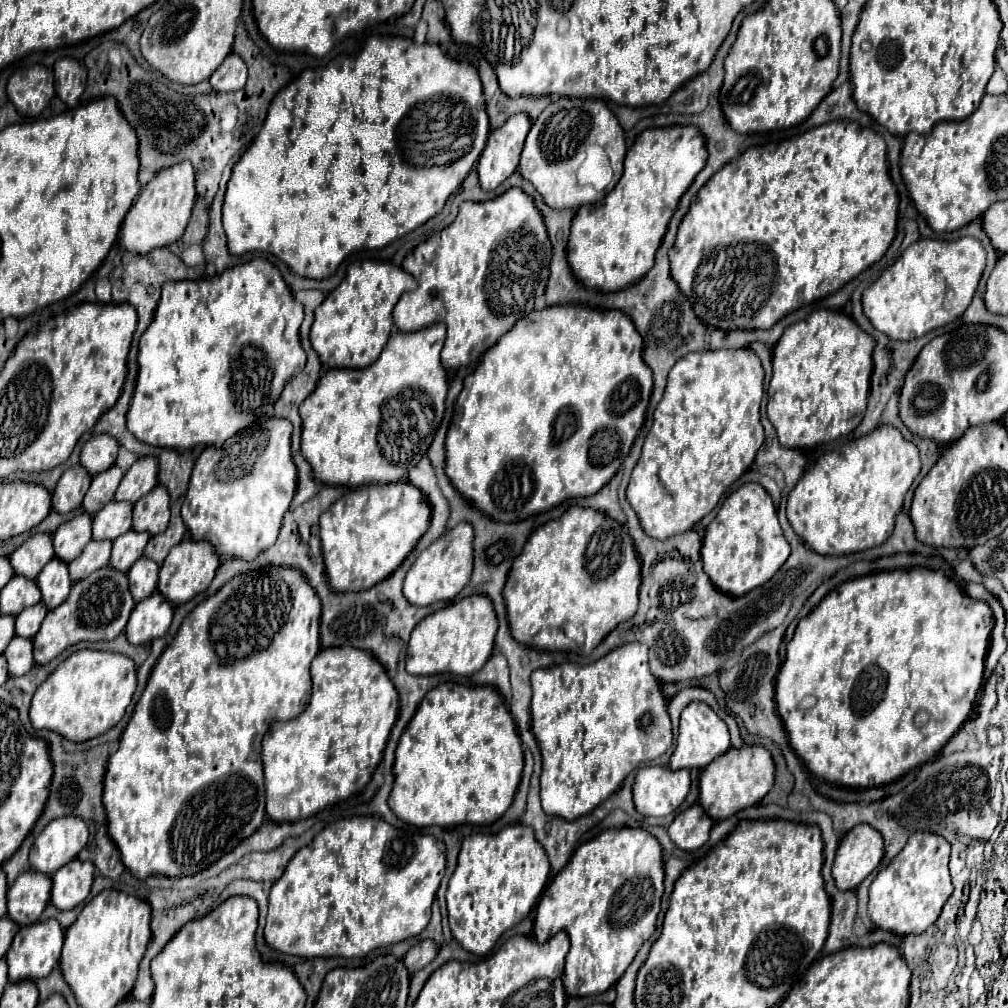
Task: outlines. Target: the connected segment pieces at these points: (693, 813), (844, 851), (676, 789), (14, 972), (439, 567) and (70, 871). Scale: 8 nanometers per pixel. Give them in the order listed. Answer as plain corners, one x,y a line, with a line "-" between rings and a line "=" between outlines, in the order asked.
691,805
681,811
675,821
669,825
671,841
683,851
695,851
709,839
709,831
713,827
713,819
705,815
701,805
=
869,825
853,827
841,841
835,863
833,879
843,891
853,891
881,861
883,837
=
641,767
633,783
635,809
645,817
663,817
673,813
689,793
689,771
671,771
669,767
=
49,919
43,923
33,923
29,927
21,927
5,957
7,967
9,967
9,981
11,983
25,981
25,979
37,981
41,977
47,977
51,973
51,969
59,963
61,947
63,947
63,929
55,919
=
459,523
455,529
447,531
441,539
433,541
415,559
403,581
403,595
409,603
427,607
437,601
451,601
467,583
473,571
473,527
469,523
=
79,859
69,861
53,875
53,889
49,901
63,911
77,907
91,891
93,873
95,873
93,863

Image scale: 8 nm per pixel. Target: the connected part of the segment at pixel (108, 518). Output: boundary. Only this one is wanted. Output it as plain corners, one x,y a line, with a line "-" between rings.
107,503
95,517
93,517
93,539
117,539
119,535
131,529
131,503

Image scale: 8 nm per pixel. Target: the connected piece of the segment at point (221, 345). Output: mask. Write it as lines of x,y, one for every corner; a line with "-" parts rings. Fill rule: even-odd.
253,259
249,263
231,267
225,273
215,275
211,279
169,281
169,283
165,283
163,291
161,291
161,301
159,301
157,311
155,311
155,317
153,317
151,325
147,327
147,331
143,333
141,341
139,341
139,353
137,353
139,373
137,373
137,383
135,383
135,393
133,393
133,399
131,399
131,407
129,407
129,413
127,413
129,431
143,443
149,443
149,445
155,445
155,447
165,447
165,449
175,449
179,453
189,451
193,447
209,447
209,445
221,447
225,443
225,439
235,435
239,429
243,429
249,423
265,417
269,407
273,407
275,401
279,399
285,383
305,367
307,357
305,357
305,351
301,349
301,343
299,343
299,325
301,325
301,321
303,321
301,303
295,301
291,289
283,281
279,269
273,267
265,259

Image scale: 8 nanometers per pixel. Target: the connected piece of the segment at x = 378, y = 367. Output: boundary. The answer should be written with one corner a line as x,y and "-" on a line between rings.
435,323
415,333
389,337
377,363
361,371
331,369
317,389
301,403
301,451
311,465
313,479
325,485
365,487
395,483
427,453
443,419
447,373
439,353
445,325

